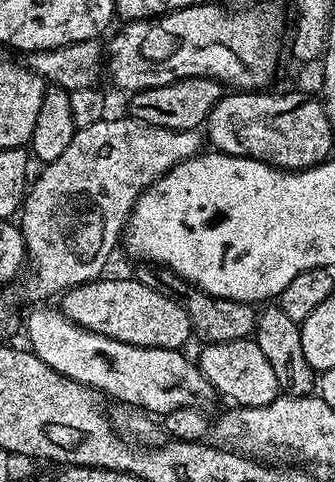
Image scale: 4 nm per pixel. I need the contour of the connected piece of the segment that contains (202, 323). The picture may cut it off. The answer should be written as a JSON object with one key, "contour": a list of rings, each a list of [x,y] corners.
{"contour":[[[142,266],[136,272],[136,278],[144,286],[164,294],[168,298],[177,300],[180,306],[184,306],[184,314],[190,319],[190,330],[195,337],[199,336],[206,344],[219,344],[220,342],[236,342],[245,340],[253,333],[256,323],[256,308],[253,304],[236,302],[228,298],[216,298],[210,296],[204,290],[195,288],[188,280],[182,280],[180,274],[176,274],[171,268],[161,266]]]}

